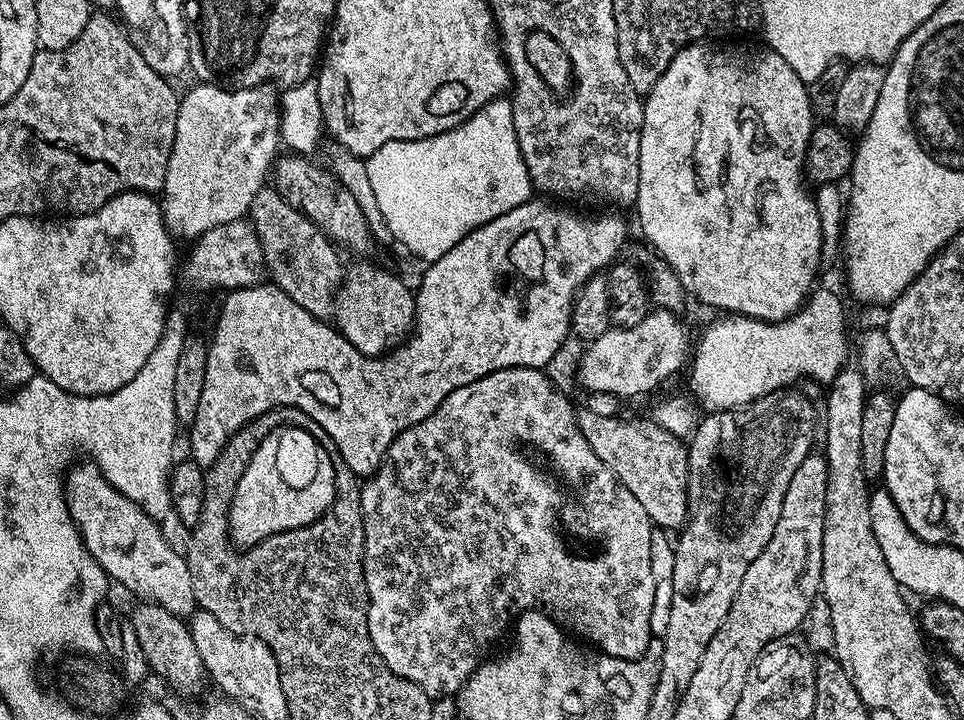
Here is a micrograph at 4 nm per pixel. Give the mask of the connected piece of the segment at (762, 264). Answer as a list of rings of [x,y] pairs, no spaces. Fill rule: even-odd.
[[[693,42],[685,46],[678,54],[674,54],[674,58],[665,66],[665,72],[658,78],[658,82],[654,82],[654,86],[643,97],[644,125],[640,131],[638,194],[636,195],[634,211],[636,211],[637,218],[640,219],[640,228],[644,231],[645,238],[652,243],[652,248],[656,251],[655,255],[663,260],[670,270],[674,270],[674,274],[678,274],[685,293],[691,299],[693,296],[694,299],[701,300],[708,308],[717,308],[720,311],[717,313],[749,316],[752,320],[767,322],[784,320],[787,316],[792,316],[798,311],[800,305],[808,299],[814,285],[817,283],[817,281],[815,282],[816,271],[820,268],[820,262],[822,263],[821,245],[824,243],[824,238],[818,210],[815,208],[813,200],[813,193],[811,191],[808,193],[804,189],[804,186],[806,187],[805,160],[807,158],[807,146],[814,129],[812,100],[808,97],[808,88],[809,85],[806,81],[798,78],[798,74],[794,70],[790,70],[790,62],[786,62],[786,58],[782,58],[782,54],[778,54],[773,48],[767,46],[743,48],[740,42]],[[706,124],[710,126],[708,134],[712,134],[714,126],[716,126],[716,138],[718,138],[718,144],[724,144],[724,154],[726,152],[730,154],[732,150],[740,150],[740,152],[744,150],[746,154],[742,154],[742,156],[744,156],[744,162],[746,162],[746,170],[758,170],[758,176],[764,176],[764,190],[762,190],[762,194],[758,194],[758,200],[760,200],[758,208],[760,210],[750,214],[750,216],[754,216],[752,222],[758,224],[756,228],[750,228],[750,226],[744,228],[746,222],[742,222],[742,228],[740,228],[740,222],[732,224],[730,220],[724,220],[724,226],[720,228],[720,226],[716,226],[716,222],[712,222],[708,226],[708,220],[694,220],[694,214],[698,214],[698,212],[694,212],[694,180],[692,180],[692,176],[688,178],[686,174],[684,174],[684,178],[678,176],[678,166],[670,166],[670,162],[686,162],[688,160],[688,154],[690,154],[690,148],[692,148],[692,142],[694,142],[694,130],[690,130],[690,128],[692,126],[700,128],[700,126],[706,126]]]

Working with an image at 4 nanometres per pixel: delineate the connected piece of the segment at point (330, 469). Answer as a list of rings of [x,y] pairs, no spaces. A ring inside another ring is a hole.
[[[302,428],[274,429],[250,458],[229,507],[228,528],[235,547],[243,550],[279,532],[312,524],[331,506],[335,470],[330,454]]]

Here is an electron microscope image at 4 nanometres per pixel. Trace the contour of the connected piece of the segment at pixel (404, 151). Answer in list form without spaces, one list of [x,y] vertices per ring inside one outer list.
[[[508,98],[491,100],[489,104],[479,108],[470,118],[466,118],[466,122],[462,122],[457,128],[451,128],[437,136],[422,138],[421,140],[386,142],[386,146],[382,146],[375,154],[367,157],[365,164],[368,164],[364,168],[365,174],[368,175],[368,188],[372,191],[373,198],[376,199],[376,208],[380,211],[380,216],[384,219],[389,234],[406,251],[413,252],[418,259],[424,260],[423,262],[431,262],[442,258],[442,254],[446,254],[455,244],[462,242],[462,238],[466,238],[466,234],[494,222],[494,218],[498,218],[518,206],[527,204],[534,196],[532,175],[526,170],[526,162],[522,158],[522,150],[518,146],[518,134],[514,134],[514,110],[512,109],[511,99]]]

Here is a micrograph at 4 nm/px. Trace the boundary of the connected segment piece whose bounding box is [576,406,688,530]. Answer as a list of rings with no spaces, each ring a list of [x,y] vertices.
[[[586,406],[576,412],[576,424],[582,430],[582,438],[602,458],[602,462],[616,475],[622,486],[642,502],[657,529],[679,529],[688,513],[687,486],[688,448],[679,436],[647,420],[620,420],[619,415],[599,416]]]

